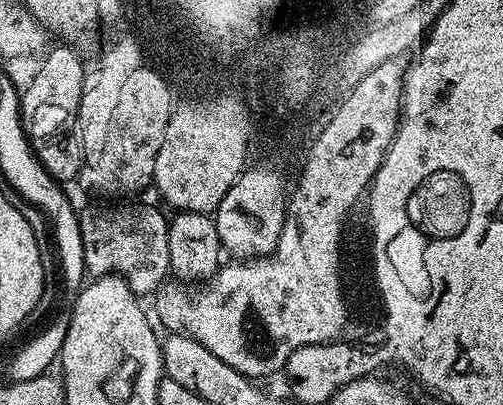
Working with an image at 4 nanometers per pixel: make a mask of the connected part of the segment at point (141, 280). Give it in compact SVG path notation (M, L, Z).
M125 201L122 207L89 207L80 212L81 236L83 237L83 257L85 270L90 276L118 274L129 282L129 288L138 297L152 296L166 282L169 270L169 250L167 237L169 236L169 219L157 207L148 207L145 203Z

